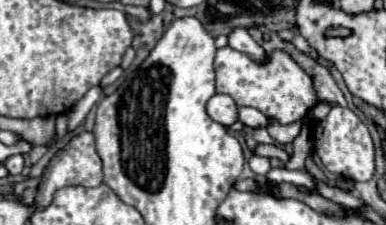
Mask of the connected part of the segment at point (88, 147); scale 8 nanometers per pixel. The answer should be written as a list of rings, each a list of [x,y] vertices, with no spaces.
[[[82,132],[70,138],[70,142],[66,144],[64,150],[60,150],[50,164],[46,166],[44,174],[42,174],[42,182],[38,186],[38,200],[34,208],[46,208],[46,204],[50,204],[52,194],[58,188],[64,186],[98,186],[102,184],[102,162],[98,160],[98,154],[94,152],[94,136],[90,132]]]

